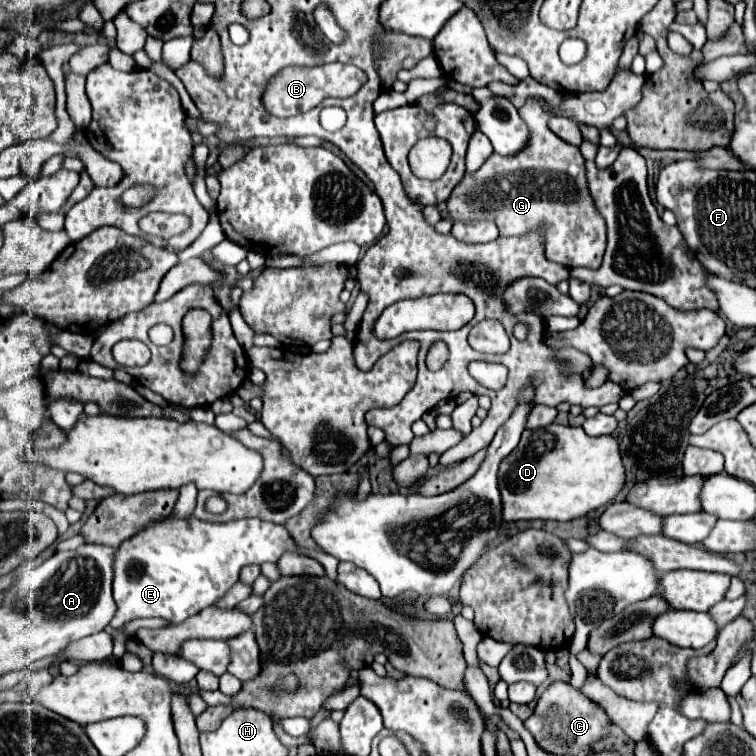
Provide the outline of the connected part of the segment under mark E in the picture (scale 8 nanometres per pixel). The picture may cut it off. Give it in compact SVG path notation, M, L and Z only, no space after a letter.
M171 515L161 517L143 529L143 533L117 547L113 561L113 599L117 613L109 625L119 629L123 623L141 617L165 617L171 623L181 623L221 599L237 583L241 567L277 563L289 551L319 561L327 575L335 579L337 559L315 549L299 547L283 525L261 519L207 523L195 517L187 517L187 521L171 521Z

